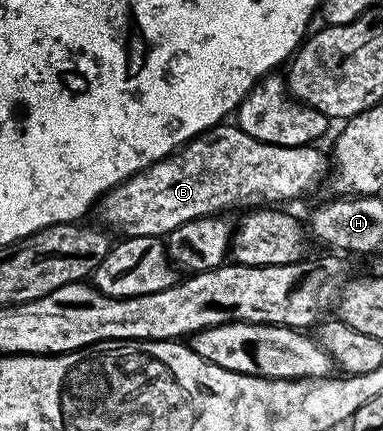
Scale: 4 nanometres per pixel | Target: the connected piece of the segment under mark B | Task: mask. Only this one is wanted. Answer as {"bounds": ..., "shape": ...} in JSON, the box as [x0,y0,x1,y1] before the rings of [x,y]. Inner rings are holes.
{"bounds":[97,125,329,237],"shape":[[[237,125],[227,126],[202,131],[166,159],[111,188],[97,204],[97,211],[108,223],[106,226],[124,231],[121,233],[127,237],[166,237],[195,218],[218,216],[229,212],[230,207],[247,209],[252,205],[283,205],[286,199],[295,199],[313,190],[322,179],[324,182],[329,159],[318,151],[318,146],[269,145],[257,141],[257,137],[249,137],[249,133]]]}

